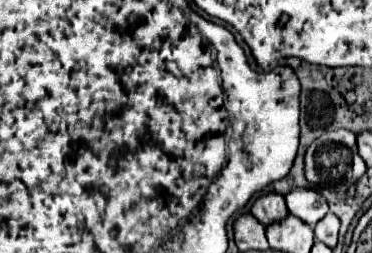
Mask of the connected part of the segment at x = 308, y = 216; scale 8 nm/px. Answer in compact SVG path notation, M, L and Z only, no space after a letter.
M293 188L285 200L289 214L301 218L311 228L329 212L327 200L315 188Z

